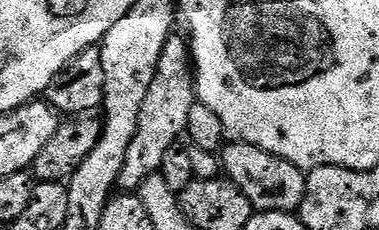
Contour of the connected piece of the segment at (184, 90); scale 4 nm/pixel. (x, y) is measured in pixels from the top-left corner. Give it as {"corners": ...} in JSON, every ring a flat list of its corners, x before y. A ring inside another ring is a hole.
{"corners":[[180,36,170,37,163,47,163,55,159,55,155,79,151,79,147,99,143,99,143,111,139,111,139,127,135,131,135,139,131,139,131,147,127,147,127,163,123,163,123,171,119,171,118,190,140,190,141,184,152,173,160,170,167,151,171,151,180,142,177,141,180,137,186,136,191,109,198,102,197,79,189,42]]}

